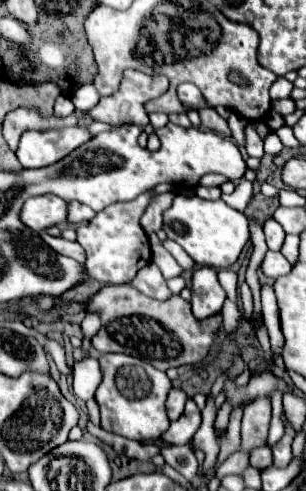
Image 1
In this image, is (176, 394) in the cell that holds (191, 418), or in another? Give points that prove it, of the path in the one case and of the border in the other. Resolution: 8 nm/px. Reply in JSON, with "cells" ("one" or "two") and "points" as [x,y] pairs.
{"cells":"two","points":[[170,422],[176,421],[177,419],[179,419],[179,417],[181,417],[184,411],[185,403],[187,402],[188,398]]}

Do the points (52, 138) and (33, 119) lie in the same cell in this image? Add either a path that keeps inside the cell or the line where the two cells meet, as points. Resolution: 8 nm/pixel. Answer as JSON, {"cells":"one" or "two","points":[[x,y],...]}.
{"cells":"two","points":[[16,152],[21,135],[23,135],[23,133],[26,133],[28,130],[47,130],[52,128],[65,128],[68,126],[78,125]]}

